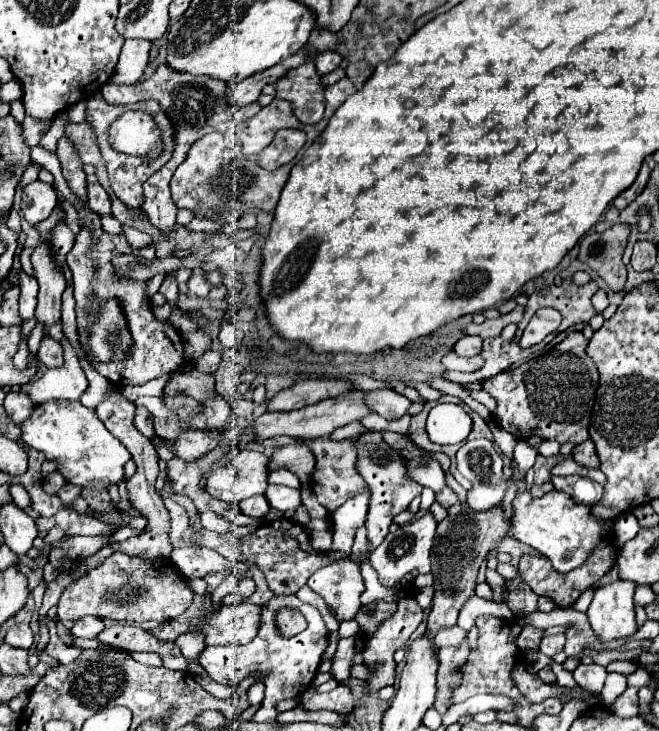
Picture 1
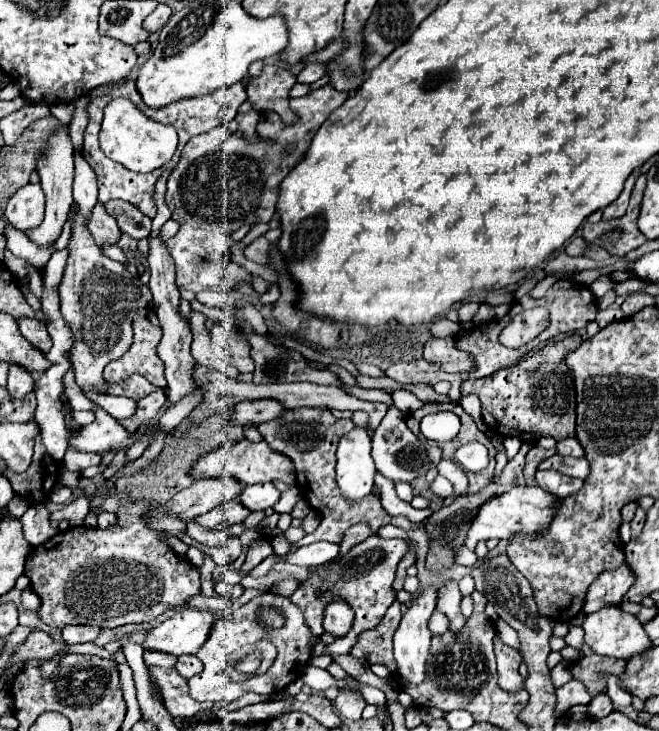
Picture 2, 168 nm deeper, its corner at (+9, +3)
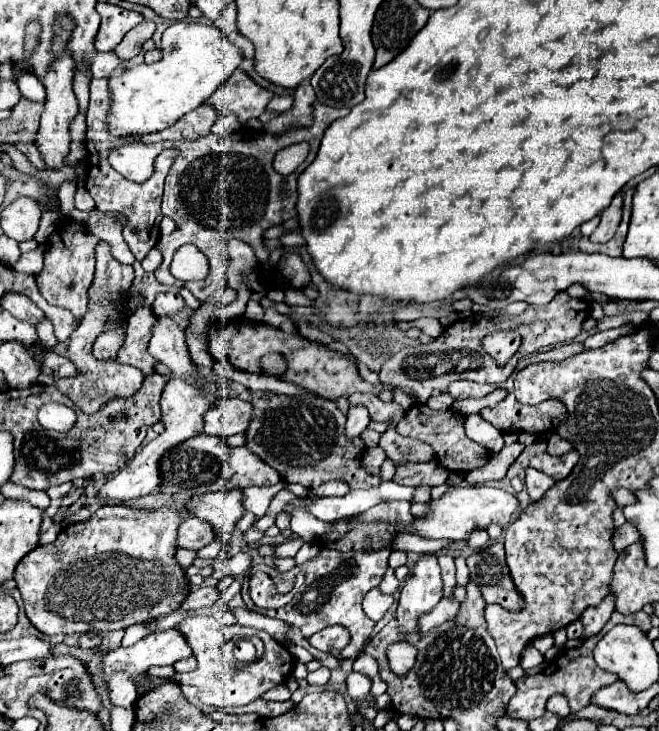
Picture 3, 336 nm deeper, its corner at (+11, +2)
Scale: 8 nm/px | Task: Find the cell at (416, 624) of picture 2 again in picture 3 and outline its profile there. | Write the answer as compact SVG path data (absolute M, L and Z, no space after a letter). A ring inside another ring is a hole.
M423 554L415 566L407 582L401 588L401 598L397 606L397 622L401 632L415 632L417 618L429 612L443 596L441 570L435 554Z

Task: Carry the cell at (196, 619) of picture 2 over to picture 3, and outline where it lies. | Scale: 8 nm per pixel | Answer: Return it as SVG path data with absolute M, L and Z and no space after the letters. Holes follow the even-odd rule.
M175 628L157 630L157 632L149 634L147 638L139 640L137 644L133 644L129 648L117 648L117 650L109 652L101 660L101 666L103 666L103 680L105 680L107 688L109 688L109 700L111 700L111 704L123 706L127 710L133 710L133 702L140 697L133 680L139 674L147 672L151 666L171 666L177 660L185 660L189 656L191 656L191 648L189 648L189 644L185 644L185 638Z

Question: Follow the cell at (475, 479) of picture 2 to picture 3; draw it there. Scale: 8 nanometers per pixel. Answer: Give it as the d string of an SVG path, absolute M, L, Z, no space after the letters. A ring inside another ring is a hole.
M415 404L409 412L405 412L401 422L397 424L397 432L401 436L411 436L411 438L417 438L417 440L423 440L425 444L429 444L435 450L437 462L443 468L447 468L449 472L471 472L471 470L483 466L485 460L489 458L487 450L481 444L477 444L465 436L463 416L453 410L437 412L437 410L431 410L427 404Z

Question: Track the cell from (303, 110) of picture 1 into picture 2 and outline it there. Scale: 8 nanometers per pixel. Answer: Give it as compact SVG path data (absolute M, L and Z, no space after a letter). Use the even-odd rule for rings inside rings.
M265 65L261 75L249 79L247 99L257 111L277 109L285 125L297 123L297 113L289 107L289 91L297 83L297 77L289 69Z

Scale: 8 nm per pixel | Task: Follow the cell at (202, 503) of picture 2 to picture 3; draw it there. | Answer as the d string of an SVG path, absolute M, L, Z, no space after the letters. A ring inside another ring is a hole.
M107 504L107 506L101 506L89 520L65 526L53 544L37 546L29 554L25 554L21 558L21 562L17 564L17 578L15 578L15 582L17 582L17 588L19 588L21 598L25 602L25 614L27 614L27 618L45 636L55 636L55 634L81 634L81 632L125 630L131 624L147 622L151 618L153 620L159 620L159 618L171 614L173 610L181 608L181 604L185 602L185 596L187 596L187 594L181 594L185 574L179 570L179 566L175 562L175 538L177 538L177 524L181 524L181 518L185 518L185 510L183 508L171 508L171 510L135 510L135 508L129 508L129 506L109 506Z

